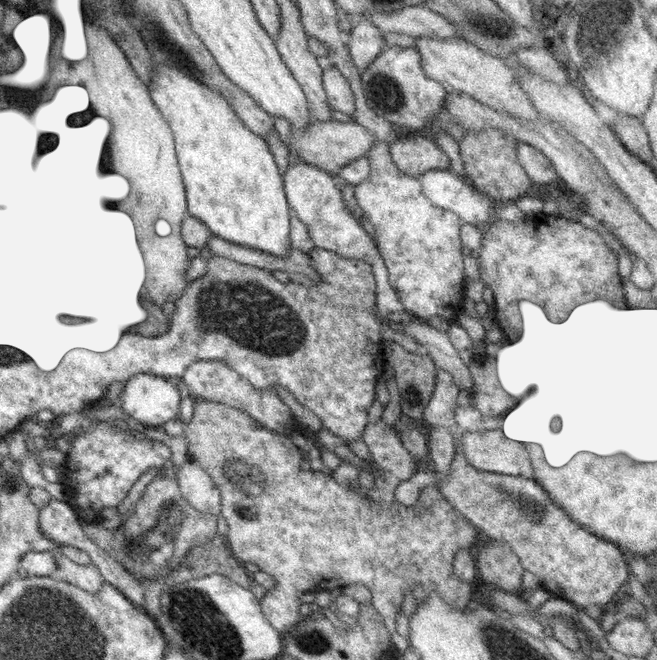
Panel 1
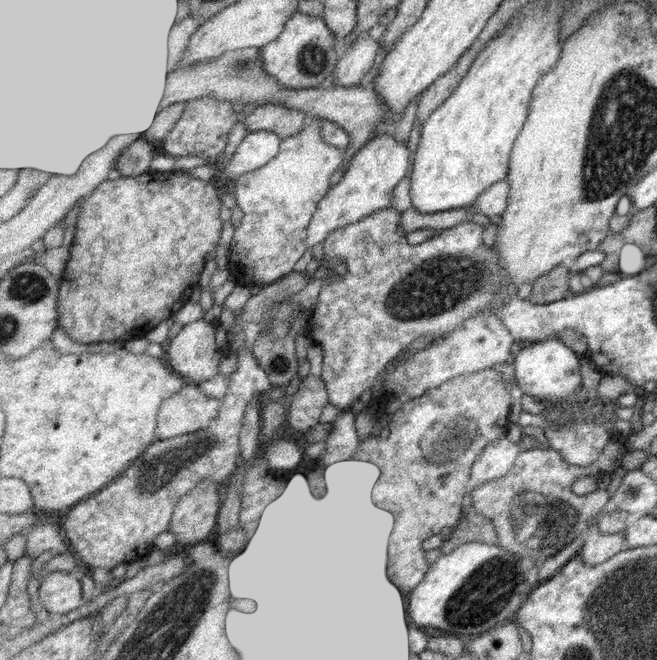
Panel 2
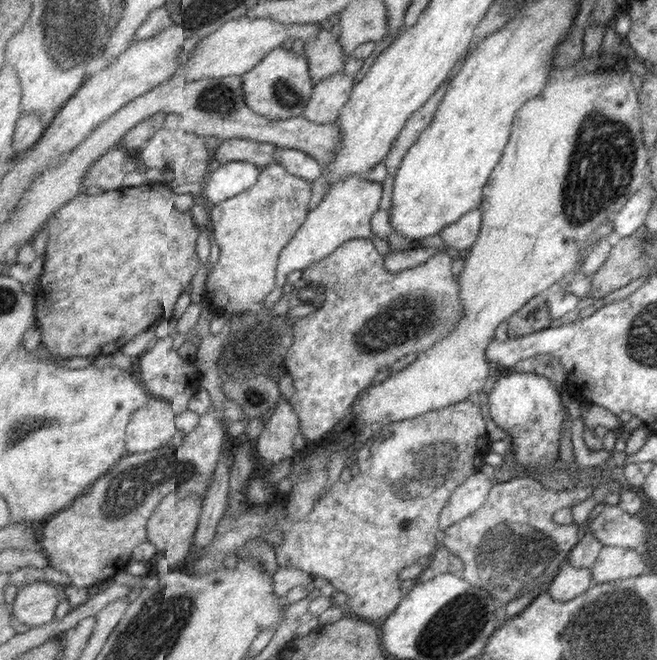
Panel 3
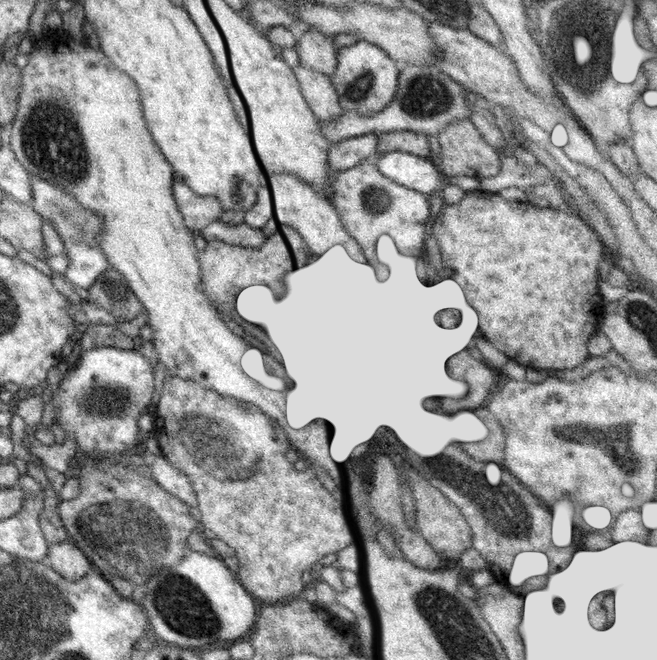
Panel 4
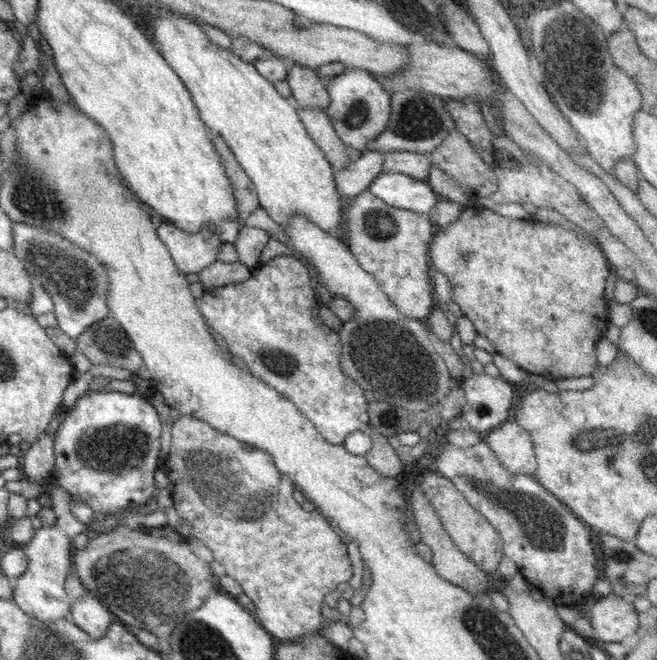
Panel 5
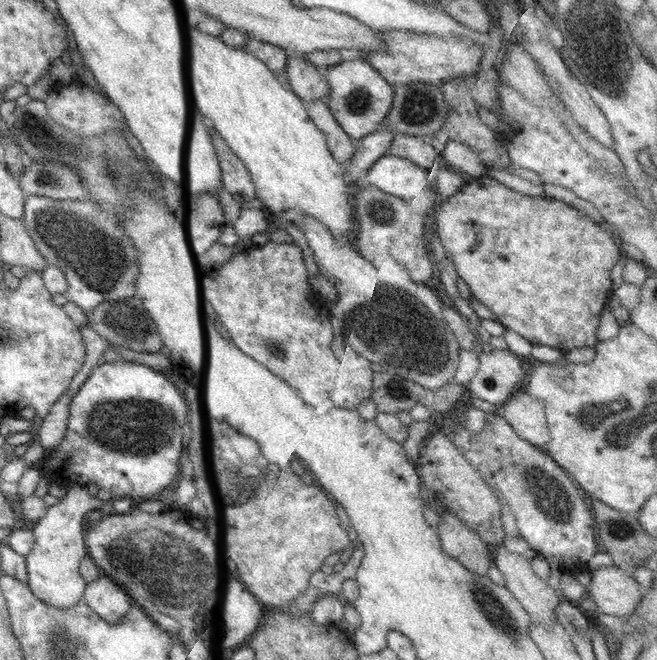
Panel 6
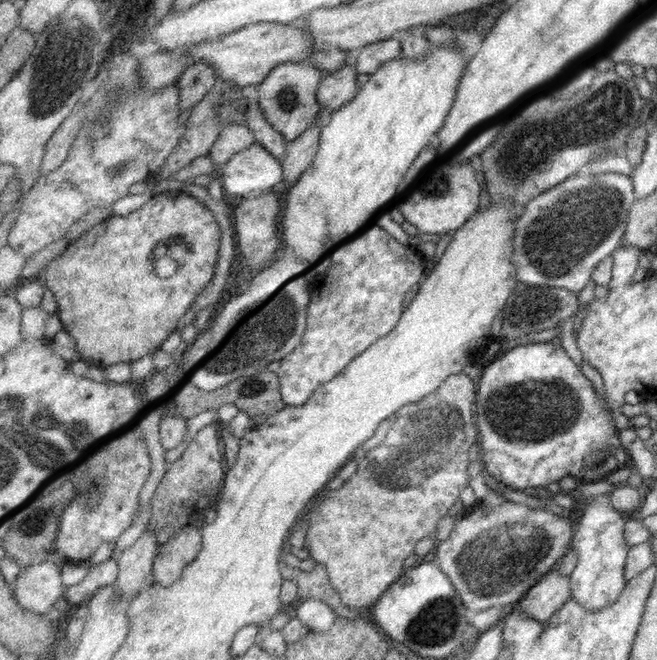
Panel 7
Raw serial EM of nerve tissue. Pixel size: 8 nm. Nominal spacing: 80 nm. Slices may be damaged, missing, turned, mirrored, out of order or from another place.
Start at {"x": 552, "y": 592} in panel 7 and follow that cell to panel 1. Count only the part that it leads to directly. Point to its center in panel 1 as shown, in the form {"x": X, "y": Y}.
{"x": 89, "y": 579}

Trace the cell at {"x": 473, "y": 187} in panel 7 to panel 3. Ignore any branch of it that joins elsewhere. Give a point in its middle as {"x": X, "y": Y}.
{"x": 461, "y": 235}

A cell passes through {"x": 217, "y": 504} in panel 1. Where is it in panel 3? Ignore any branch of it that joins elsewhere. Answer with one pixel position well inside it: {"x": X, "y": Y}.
{"x": 473, "y": 492}

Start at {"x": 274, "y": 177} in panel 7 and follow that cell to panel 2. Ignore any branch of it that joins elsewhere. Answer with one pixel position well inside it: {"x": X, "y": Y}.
{"x": 256, "y": 150}

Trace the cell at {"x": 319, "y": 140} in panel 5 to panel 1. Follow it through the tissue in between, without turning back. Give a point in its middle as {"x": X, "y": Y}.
{"x": 338, "y": 90}

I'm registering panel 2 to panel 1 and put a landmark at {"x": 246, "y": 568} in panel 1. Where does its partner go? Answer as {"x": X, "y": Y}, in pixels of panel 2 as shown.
{"x": 444, "y": 533}

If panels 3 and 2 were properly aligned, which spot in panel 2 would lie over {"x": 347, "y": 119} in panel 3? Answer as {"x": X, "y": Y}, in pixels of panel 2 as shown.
{"x": 371, "y": 89}

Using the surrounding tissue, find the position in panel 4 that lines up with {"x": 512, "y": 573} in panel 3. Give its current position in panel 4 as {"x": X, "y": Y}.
{"x": 124, "y": 549}

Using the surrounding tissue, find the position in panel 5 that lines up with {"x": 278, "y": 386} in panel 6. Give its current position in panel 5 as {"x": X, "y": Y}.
{"x": 285, "y": 402}

